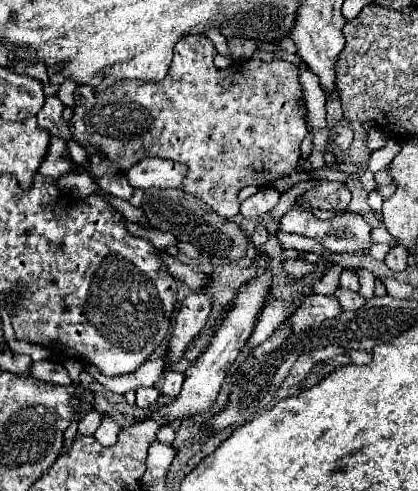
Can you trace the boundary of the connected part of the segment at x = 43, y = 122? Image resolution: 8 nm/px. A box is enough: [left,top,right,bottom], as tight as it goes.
[36,97,74,141]

